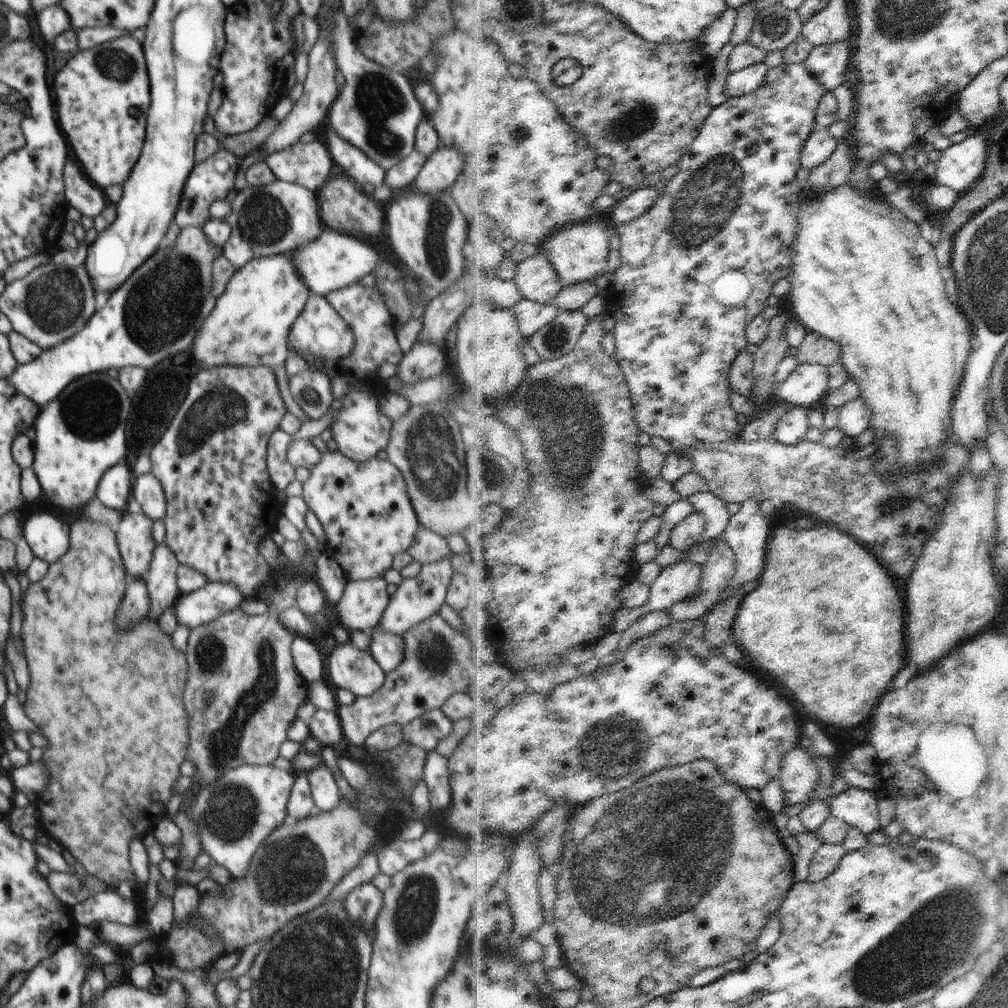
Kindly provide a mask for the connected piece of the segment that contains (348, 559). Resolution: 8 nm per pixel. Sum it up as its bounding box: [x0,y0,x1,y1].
[302,450,420,581]

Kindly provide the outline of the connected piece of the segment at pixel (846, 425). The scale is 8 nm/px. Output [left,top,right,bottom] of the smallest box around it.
[837,397,872,439]

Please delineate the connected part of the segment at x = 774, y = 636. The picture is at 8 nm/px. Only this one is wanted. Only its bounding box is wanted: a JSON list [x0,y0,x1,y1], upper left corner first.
[734,522,908,728]

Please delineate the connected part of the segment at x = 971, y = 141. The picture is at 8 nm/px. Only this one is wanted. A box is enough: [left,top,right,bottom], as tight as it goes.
[932,132,988,194]

